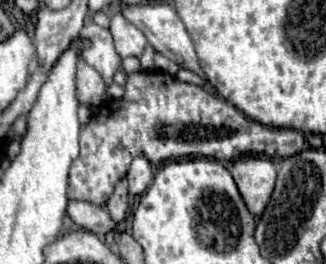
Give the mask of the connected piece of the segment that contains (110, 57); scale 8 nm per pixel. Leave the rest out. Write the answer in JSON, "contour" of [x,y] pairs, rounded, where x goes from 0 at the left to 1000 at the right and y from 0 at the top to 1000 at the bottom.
{"contour":[[[264,87],[245,140],[276,155],[276,178],[252,201],[258,231],[282,246],[325,314],[344,314],[350,277],[368,261],[368,208],[350,186],[337,117],[301,102],[294,87]]]}

